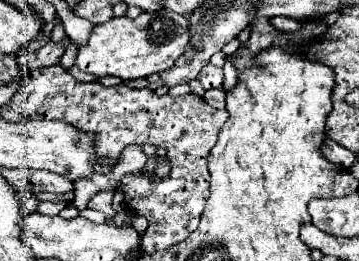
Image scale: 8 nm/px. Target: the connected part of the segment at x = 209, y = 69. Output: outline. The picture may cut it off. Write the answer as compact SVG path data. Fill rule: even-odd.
M209 63L209 65L205 65L205 67L199 71L197 79L201 81L201 85L203 85L205 89L221 87L221 85L223 85L223 69Z

